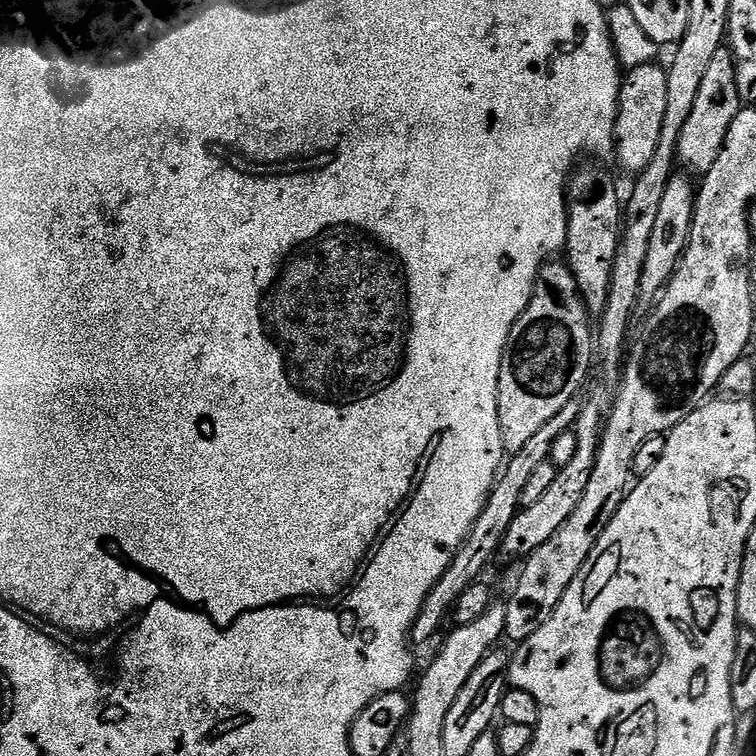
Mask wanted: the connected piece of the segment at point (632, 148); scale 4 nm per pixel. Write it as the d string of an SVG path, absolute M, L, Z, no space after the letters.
M653 62L627 69L620 81L620 101L616 115L614 156L631 174L639 174L650 166L650 160L658 150L658 138L662 138L662 122L666 119L667 67Z

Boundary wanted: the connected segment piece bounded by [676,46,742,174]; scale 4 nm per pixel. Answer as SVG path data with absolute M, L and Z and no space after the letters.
M725 46L718 50L718 54L714 54L714 59L706 70L702 86L698 89L698 99L694 102L694 114L690 114L686 126L682 126L682 134L676 147L679 163L685 164L689 173L703 174L710 170L710 166L714 166L718 154L722 154L730 122L734 122L741 107L736 81L736 58L732 55L732 49Z

